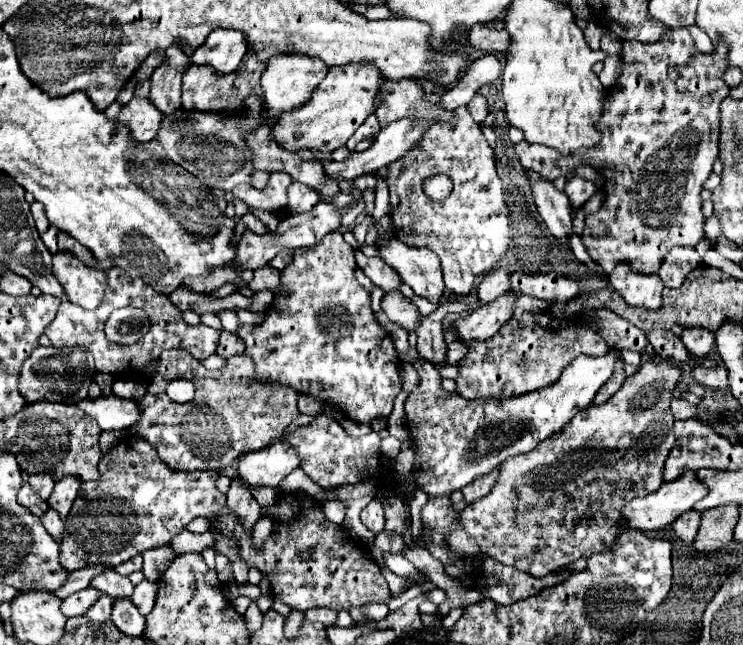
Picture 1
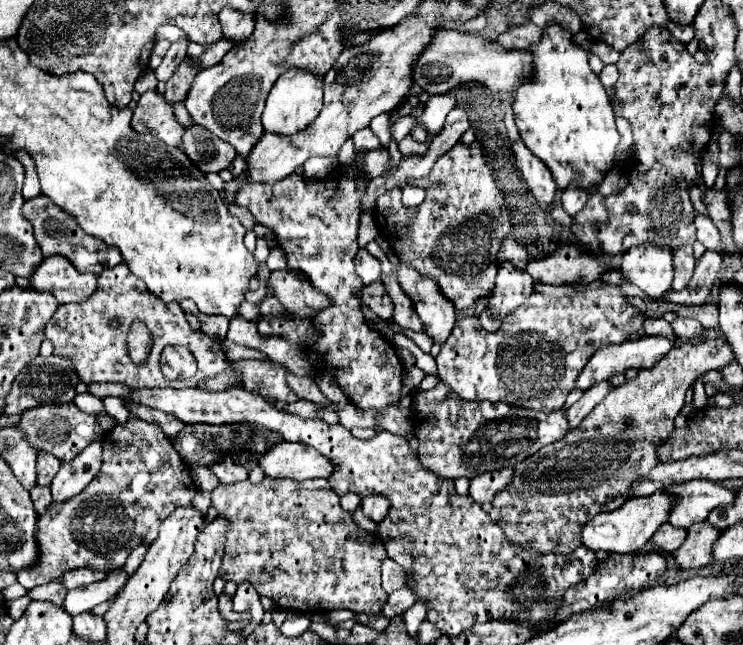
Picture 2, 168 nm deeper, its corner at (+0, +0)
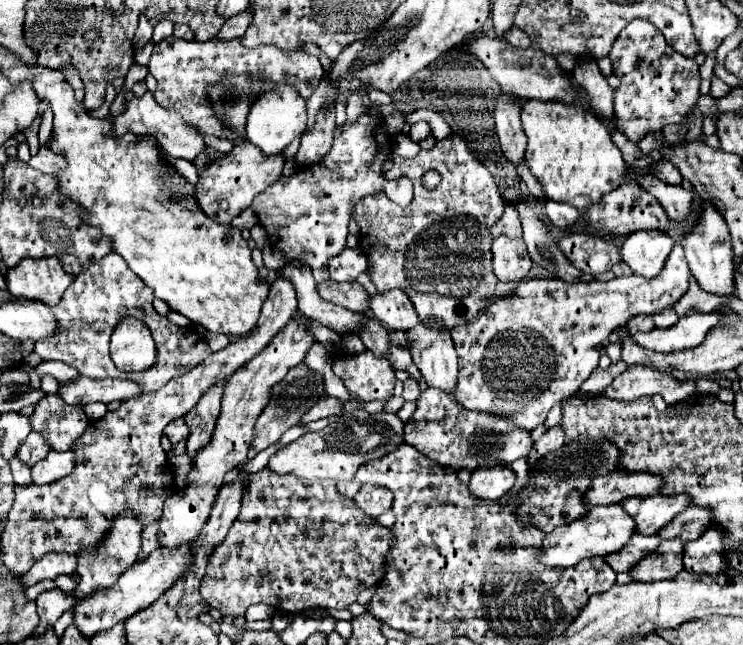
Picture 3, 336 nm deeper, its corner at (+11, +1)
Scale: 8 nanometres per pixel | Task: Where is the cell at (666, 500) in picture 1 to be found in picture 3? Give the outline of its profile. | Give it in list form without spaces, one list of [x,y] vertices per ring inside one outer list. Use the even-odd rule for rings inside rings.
[[[613,504],[607,508],[597,506],[597,508],[591,508],[581,520],[575,520],[573,524],[565,524],[565,526],[555,528],[553,532],[545,534],[545,538],[541,542],[541,550],[543,550],[541,562],[545,566],[569,568],[569,566],[575,566],[583,558],[609,556],[609,554],[621,550],[631,540],[633,534],[635,534],[635,522],[619,504]]]

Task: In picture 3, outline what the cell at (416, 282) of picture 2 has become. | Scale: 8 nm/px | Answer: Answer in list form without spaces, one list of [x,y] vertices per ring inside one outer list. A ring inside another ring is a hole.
[[[423,324],[409,330],[409,352],[429,388],[453,394],[457,386],[457,352],[451,336]]]

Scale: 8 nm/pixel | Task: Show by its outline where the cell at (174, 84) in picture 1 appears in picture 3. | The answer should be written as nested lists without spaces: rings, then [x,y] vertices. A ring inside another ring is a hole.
[[[247,8],[245,12],[239,12],[237,16],[229,18],[229,20],[223,24],[223,28],[221,28],[221,32],[219,32],[219,38],[223,38],[223,40],[241,38],[241,36],[247,32],[251,20],[253,20],[253,8]]]

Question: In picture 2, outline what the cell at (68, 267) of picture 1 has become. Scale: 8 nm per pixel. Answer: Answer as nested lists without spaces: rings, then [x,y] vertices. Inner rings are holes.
[[[46,257],[30,279],[36,291],[52,293],[60,303],[86,301],[96,291],[96,275],[80,273],[66,257]]]

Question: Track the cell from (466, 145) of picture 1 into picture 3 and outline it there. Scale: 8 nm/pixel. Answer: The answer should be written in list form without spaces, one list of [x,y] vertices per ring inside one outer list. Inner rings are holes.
[[[461,142],[459,146],[461,146],[459,152],[457,152],[457,148],[451,152],[451,156],[459,156],[459,160],[457,160],[459,164],[443,164],[443,168],[437,170],[437,172],[441,174],[441,182],[439,182],[437,188],[425,190],[425,186],[423,186],[423,182],[421,182],[423,176],[407,176],[407,178],[413,182],[413,186],[415,186],[415,198],[413,198],[413,202],[411,202],[411,206],[401,208],[401,206],[397,206],[395,202],[391,202],[391,200],[385,196],[385,192],[381,192],[381,194],[375,194],[375,196],[367,196],[365,200],[359,200],[359,202],[355,204],[355,208],[353,208],[353,220],[355,220],[357,226],[359,226],[359,244],[361,244],[361,250],[365,252],[365,256],[367,256],[367,260],[369,260],[367,270],[369,270],[369,278],[371,278],[371,282],[375,284],[375,288],[377,288],[379,292],[385,292],[385,290],[391,290],[391,288],[403,288],[403,292],[413,300],[415,310],[417,310],[417,314],[419,314],[419,320],[421,320],[423,324],[435,322],[443,332],[451,332],[455,326],[465,324],[465,322],[477,318],[479,312],[483,312],[483,310],[487,308],[489,298],[493,298],[495,286],[497,286],[497,278],[493,276],[493,268],[491,268],[491,242],[493,242],[493,236],[491,236],[491,230],[489,230],[489,228],[493,226],[493,222],[495,222],[497,218],[501,218],[501,212],[503,212],[503,208],[505,208],[505,202],[503,202],[503,198],[501,198],[501,194],[499,194],[499,188],[497,188],[497,182],[495,182],[493,174],[483,166],[483,162],[477,160],[477,156],[475,156],[467,146],[463,146],[463,142]]]

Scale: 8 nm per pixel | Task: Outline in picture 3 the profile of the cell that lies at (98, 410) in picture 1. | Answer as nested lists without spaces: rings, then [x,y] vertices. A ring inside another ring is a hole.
[[[183,418],[173,420],[173,422],[165,428],[165,436],[167,436],[171,442],[181,442],[181,440],[187,440],[187,438],[189,438],[189,428],[187,428],[185,420],[183,420]]]

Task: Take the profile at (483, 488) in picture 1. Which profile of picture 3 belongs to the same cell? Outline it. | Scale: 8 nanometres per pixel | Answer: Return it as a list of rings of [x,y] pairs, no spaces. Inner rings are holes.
[[[507,466],[501,468],[477,468],[477,472],[471,474],[469,490],[471,494],[479,498],[491,498],[497,500],[505,496],[515,484],[515,472]]]

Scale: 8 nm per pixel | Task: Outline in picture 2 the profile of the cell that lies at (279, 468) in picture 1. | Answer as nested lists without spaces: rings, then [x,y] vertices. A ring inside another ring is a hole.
[[[286,441],[274,445],[264,457],[260,457],[258,465],[266,477],[284,477],[294,481],[328,477],[332,473],[332,463],[324,455],[316,453],[316,449]]]

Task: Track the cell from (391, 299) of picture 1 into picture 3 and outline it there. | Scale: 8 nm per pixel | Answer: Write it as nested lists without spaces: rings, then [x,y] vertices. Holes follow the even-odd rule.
[[[325,280],[317,284],[317,292],[323,300],[349,308],[353,312],[367,312],[369,310],[369,294],[363,290],[359,282],[337,284],[333,280]]]

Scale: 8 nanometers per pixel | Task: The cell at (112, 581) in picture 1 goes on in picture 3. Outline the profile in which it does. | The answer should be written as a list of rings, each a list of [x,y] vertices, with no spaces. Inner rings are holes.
[[[49,552],[49,556],[43,556],[33,568],[25,574],[23,584],[31,586],[39,580],[53,580],[59,574],[73,574],[77,568],[75,556],[65,556],[63,552]]]

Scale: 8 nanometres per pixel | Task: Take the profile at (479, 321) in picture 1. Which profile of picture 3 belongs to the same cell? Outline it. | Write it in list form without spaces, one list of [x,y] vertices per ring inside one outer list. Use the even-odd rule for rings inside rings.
[[[503,234],[493,240],[493,272],[499,282],[521,282],[531,266],[523,240],[511,240]]]

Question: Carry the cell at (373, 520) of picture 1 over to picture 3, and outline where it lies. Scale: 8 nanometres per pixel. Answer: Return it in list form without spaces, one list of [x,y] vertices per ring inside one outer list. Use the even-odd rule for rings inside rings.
[[[363,484],[361,490],[355,494],[355,502],[359,508],[371,516],[381,516],[393,504],[393,492],[381,488],[377,484]]]

